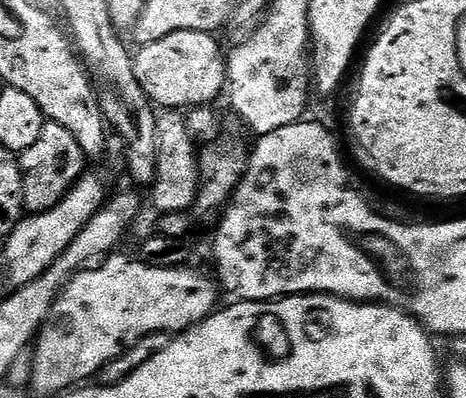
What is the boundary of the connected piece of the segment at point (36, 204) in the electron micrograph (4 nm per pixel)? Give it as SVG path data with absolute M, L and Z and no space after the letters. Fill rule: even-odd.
M51 122L45 123L42 134L38 134L38 142L19 153L19 158L24 179L24 206L32 214L58 206L86 171L86 157L82 146L78 146L78 138L74 138L66 126Z

